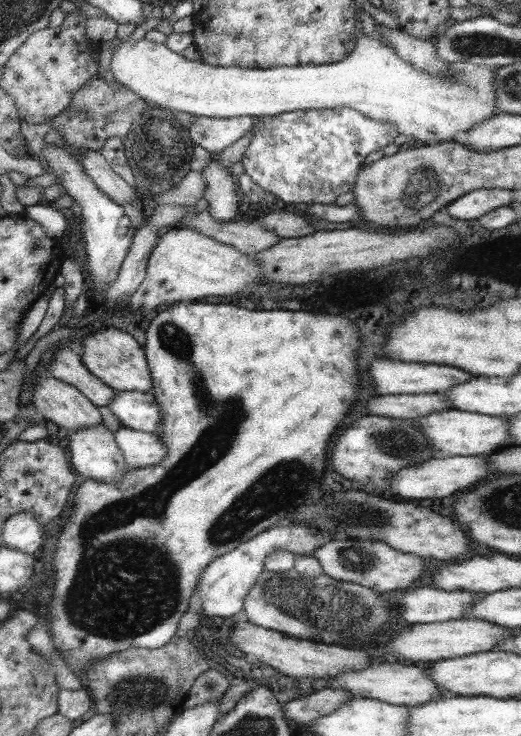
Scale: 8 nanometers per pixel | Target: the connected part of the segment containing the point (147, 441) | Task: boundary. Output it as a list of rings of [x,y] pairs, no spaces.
[[[119,427],[115,432],[117,446],[131,469],[147,468],[161,462],[167,448],[161,444],[156,433]]]

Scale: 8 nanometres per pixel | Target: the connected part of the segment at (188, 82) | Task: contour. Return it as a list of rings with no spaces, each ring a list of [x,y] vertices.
[[[364,34],[357,36],[353,51],[339,62],[317,66],[276,66],[266,69],[211,66],[200,60],[185,59],[176,51],[169,50],[164,43],[149,42],[145,39],[129,42],[127,39],[114,47],[109,71],[115,81],[135,92],[139,98],[148,100],[162,109],[187,112],[192,117],[262,117],[295,110],[351,107],[375,121],[393,123],[397,134],[404,134],[407,140],[425,142],[425,144],[457,140],[461,135],[467,134],[469,127],[498,112],[495,110],[493,71],[489,67],[467,61],[455,62],[449,64],[448,74],[429,76],[425,70],[417,70],[415,66],[401,59],[392,47],[387,47],[377,38]]]

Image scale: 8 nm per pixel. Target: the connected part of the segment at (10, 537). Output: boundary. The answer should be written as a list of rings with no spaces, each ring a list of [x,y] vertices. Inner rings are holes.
[[[29,512],[9,516],[1,529],[2,546],[15,548],[25,554],[37,555],[45,537],[44,526]]]

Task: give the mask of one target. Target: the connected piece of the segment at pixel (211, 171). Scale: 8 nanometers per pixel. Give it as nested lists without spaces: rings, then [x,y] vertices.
[[[215,155],[201,173],[205,184],[202,198],[207,201],[209,215],[216,222],[231,222],[237,212],[237,194],[233,182],[236,178],[231,178],[231,173],[223,169]]]

